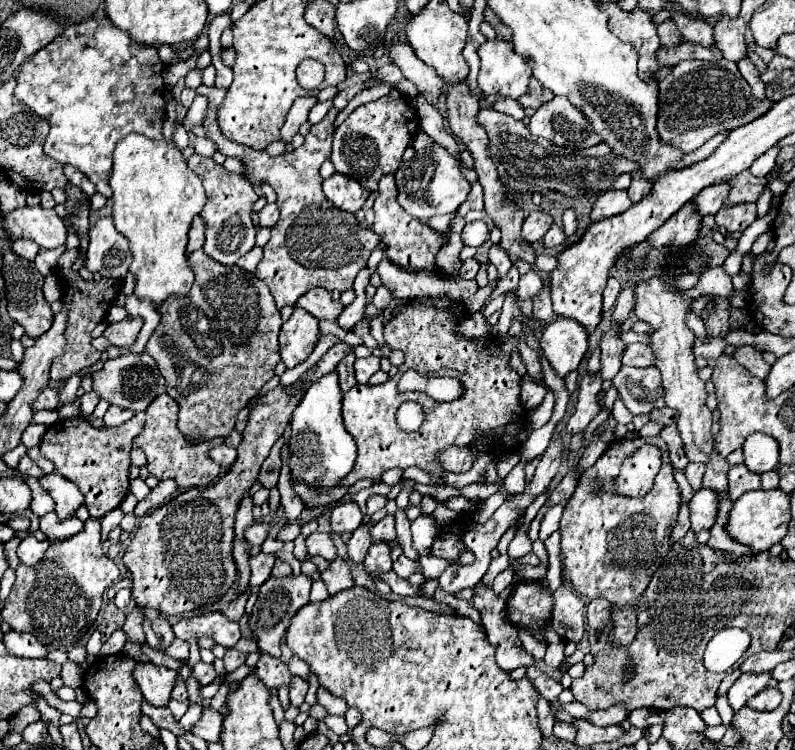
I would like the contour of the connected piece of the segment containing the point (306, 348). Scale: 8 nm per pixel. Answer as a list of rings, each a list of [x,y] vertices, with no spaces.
[[[295,306],[291,318],[281,326],[279,332],[279,354],[287,368],[295,368],[305,362],[321,338],[319,320],[307,310]]]

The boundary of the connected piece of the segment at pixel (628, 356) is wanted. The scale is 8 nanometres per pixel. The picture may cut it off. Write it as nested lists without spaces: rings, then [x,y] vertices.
[[[629,344],[623,352],[623,364],[635,368],[649,368],[655,366],[655,354],[645,344]]]

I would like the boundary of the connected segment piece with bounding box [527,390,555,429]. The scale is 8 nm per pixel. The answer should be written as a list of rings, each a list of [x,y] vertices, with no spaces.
[[[551,390],[547,392],[542,404],[534,411],[527,414],[527,424],[529,428],[538,429],[544,426],[551,418],[555,396]]]

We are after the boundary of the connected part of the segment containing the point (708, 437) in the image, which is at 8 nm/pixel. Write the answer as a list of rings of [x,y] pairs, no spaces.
[[[671,276],[669,280],[657,280],[653,278],[647,284],[637,284],[635,296],[637,296],[637,304],[635,304],[635,314],[639,320],[651,324],[655,328],[655,332],[651,334],[651,348],[657,354],[657,368],[663,374],[663,388],[665,388],[665,402],[669,408],[679,410],[679,422],[677,422],[677,430],[681,434],[683,440],[683,448],[689,460],[699,460],[707,466],[705,476],[703,476],[703,488],[715,490],[715,494],[719,496],[719,516],[713,524],[711,538],[707,542],[709,548],[713,550],[723,550],[731,556],[731,560],[739,560],[743,556],[753,556],[755,552],[751,552],[747,546],[739,544],[737,540],[731,540],[731,536],[727,536],[727,516],[731,510],[731,500],[729,500],[729,490],[727,490],[727,472],[729,472],[729,464],[723,456],[719,456],[719,452],[715,450],[715,438],[711,434],[711,410],[705,406],[705,382],[697,376],[697,366],[695,366],[695,356],[693,356],[693,340],[695,334],[687,328],[685,324],[685,316],[691,310],[693,300],[685,300],[679,290],[669,290],[669,284],[675,278]]]

